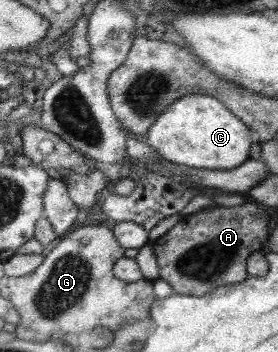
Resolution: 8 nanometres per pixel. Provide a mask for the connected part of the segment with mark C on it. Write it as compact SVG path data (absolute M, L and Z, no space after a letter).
M188 94L171 104L144 139L159 156L175 164L207 170L231 170L249 157L251 132L222 102L206 94Z

